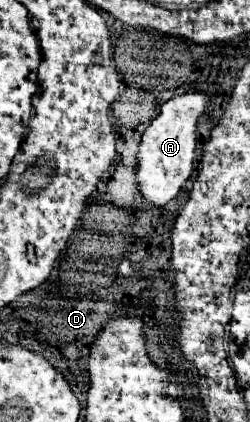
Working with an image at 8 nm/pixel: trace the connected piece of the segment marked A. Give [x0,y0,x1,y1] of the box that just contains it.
[138,91,212,207]

